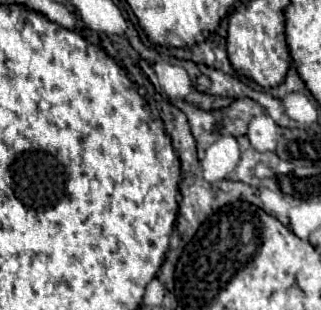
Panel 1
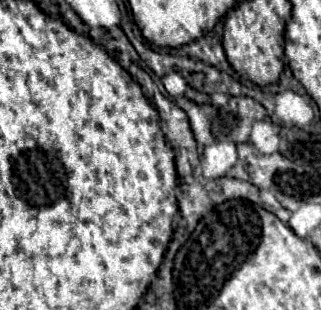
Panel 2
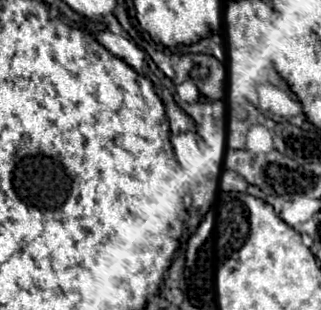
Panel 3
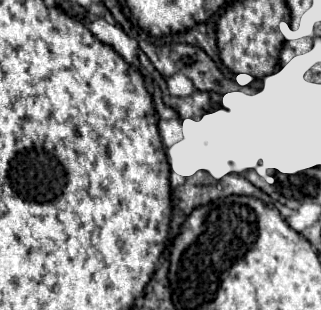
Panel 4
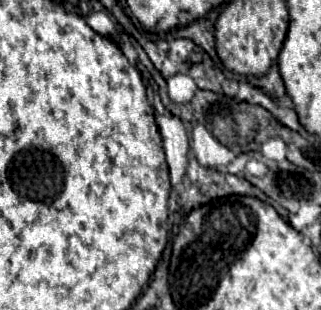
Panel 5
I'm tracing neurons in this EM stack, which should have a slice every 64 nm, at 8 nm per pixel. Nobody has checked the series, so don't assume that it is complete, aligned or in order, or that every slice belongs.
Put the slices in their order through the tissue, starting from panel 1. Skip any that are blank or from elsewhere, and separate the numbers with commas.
1, 2, 3, 4, 5

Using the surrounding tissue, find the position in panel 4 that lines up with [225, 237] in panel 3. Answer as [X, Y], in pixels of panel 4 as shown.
[234, 242]

